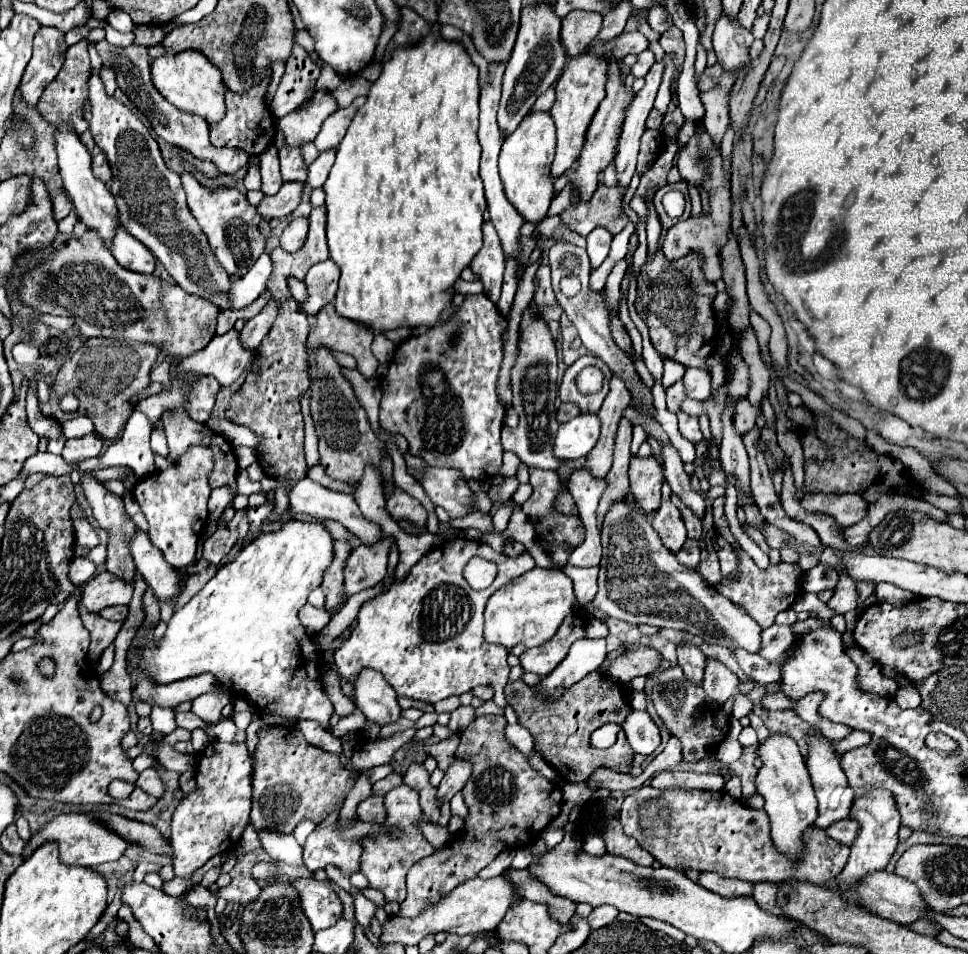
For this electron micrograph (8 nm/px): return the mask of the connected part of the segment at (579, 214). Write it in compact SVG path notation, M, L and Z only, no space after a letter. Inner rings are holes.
M602 186L594 192L592 200L580 202L574 208L569 206L560 218L568 224L572 230L576 230L582 236L588 236L590 230L596 226L606 226L612 234L620 234L624 226L630 222L628 208L624 202L628 188L608 188L602 190Z

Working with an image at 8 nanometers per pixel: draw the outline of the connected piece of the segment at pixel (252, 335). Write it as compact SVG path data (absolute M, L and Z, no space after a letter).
M270 298L270 302L264 306L264 310L246 322L246 326L240 332L240 338L244 338L244 346L248 346L252 350L256 350L256 346L260 346L262 338L268 334L272 322L278 316L278 306L280 306L280 302L276 298Z

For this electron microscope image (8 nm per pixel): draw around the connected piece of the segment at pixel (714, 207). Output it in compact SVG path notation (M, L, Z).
M704 132L702 136L692 136L686 144L684 152L678 156L678 170L682 178L694 186L702 184L704 190L710 196L710 216L700 214L698 218L678 222L668 230L668 236L664 240L662 252L669 261L674 261L687 254L700 254L702 256L702 274L708 282L716 282L722 278L722 248L728 242L728 234L732 230L732 202L730 202L730 184L722 170L722 156L712 154L712 140Z

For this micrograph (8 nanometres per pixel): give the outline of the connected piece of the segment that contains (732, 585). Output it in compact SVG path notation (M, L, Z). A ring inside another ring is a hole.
M732 546L732 552L738 556L738 572L722 578L714 588L720 594L724 594L730 602L740 606L750 618L754 618L760 628L772 626L776 614L788 610L794 604L796 596L800 594L800 586L802 586L800 580L804 572L798 568L798 564L786 564L784 560L780 564L770 564L766 570L760 570L746 550Z

